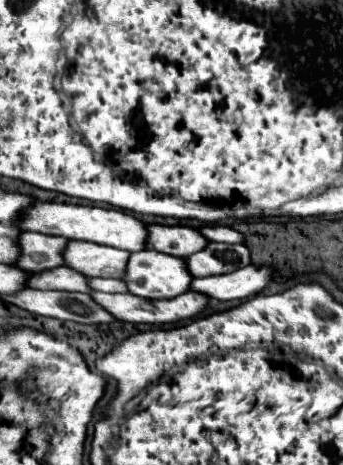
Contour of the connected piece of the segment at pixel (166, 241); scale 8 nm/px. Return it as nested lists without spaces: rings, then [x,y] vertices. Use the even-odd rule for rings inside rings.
[[[149,224],[147,234],[149,238],[145,242],[145,250],[157,250],[177,258],[187,258],[189,254],[195,254],[207,244],[207,240],[189,226]]]

